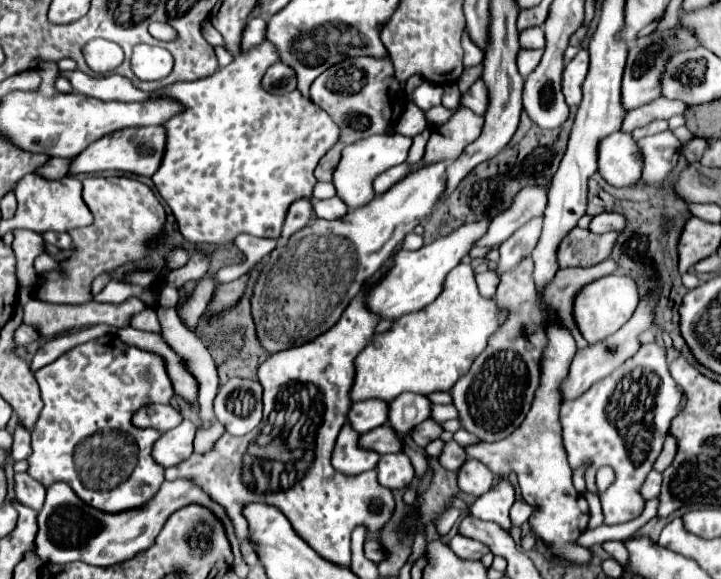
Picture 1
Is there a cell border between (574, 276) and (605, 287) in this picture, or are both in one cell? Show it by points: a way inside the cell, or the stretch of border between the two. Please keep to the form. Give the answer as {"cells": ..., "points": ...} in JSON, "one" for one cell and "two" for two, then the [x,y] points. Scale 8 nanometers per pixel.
{"cells":"two","points":[[574,318],[575,298],[581,292],[581,289],[589,285],[589,283],[594,283],[597,279],[601,279],[601,277],[606,277],[616,272]]}

